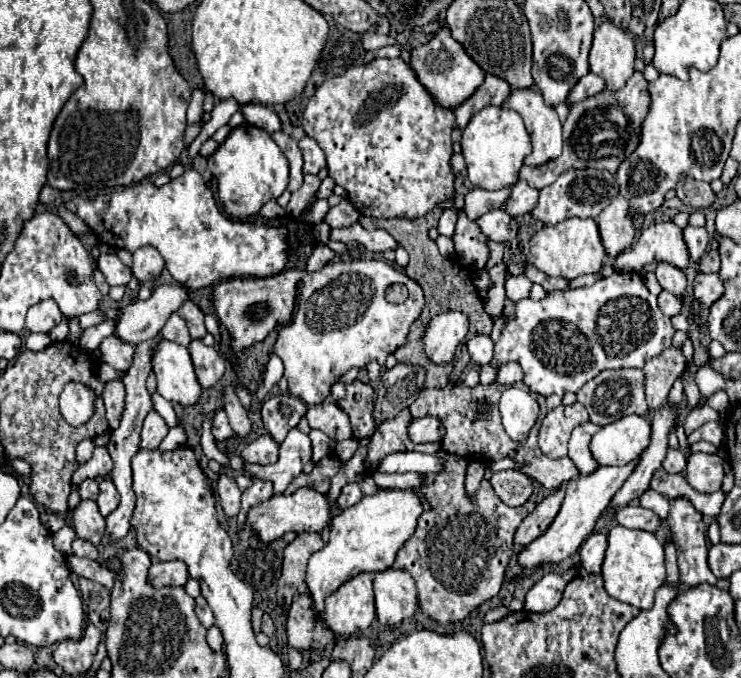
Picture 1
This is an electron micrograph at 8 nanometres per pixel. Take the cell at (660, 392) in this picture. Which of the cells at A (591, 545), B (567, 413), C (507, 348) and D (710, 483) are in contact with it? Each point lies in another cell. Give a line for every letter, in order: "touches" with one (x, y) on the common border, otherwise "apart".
A: apart
B: apart
C: touches (656, 355)
D: apart

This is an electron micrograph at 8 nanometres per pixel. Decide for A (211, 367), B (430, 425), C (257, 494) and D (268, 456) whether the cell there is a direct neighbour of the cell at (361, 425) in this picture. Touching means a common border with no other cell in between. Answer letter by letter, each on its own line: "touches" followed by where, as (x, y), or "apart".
A: apart
B: apart
C: apart
D: apart

